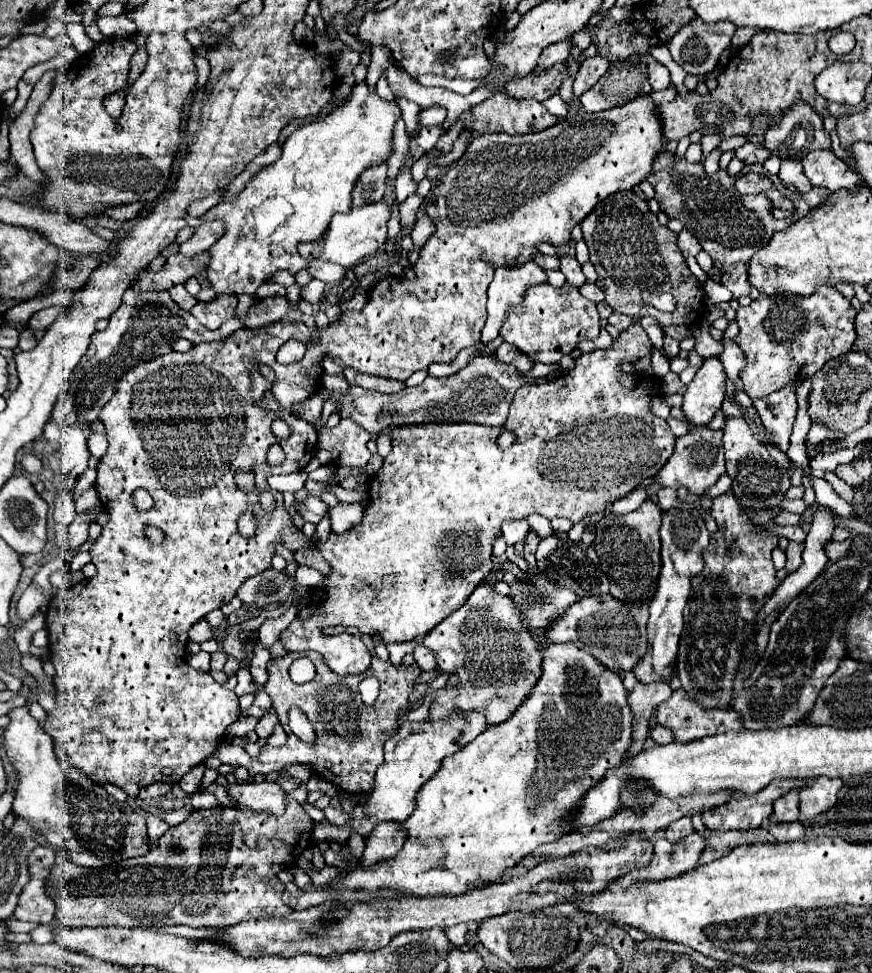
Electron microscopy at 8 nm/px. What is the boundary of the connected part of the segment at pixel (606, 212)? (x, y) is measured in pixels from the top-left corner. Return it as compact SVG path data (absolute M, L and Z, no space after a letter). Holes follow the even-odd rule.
M634 190L616 192L602 202L582 220L584 242L590 250L590 262L598 272L596 284L606 294L606 302L614 312L626 316L654 316L658 324L684 324L692 326L700 320L704 290L696 278L692 278L686 260L676 246L676 234L662 226L658 218L648 210L648 204L636 196ZM642 290L666 290L672 292L678 306L674 312L658 312L642 304Z

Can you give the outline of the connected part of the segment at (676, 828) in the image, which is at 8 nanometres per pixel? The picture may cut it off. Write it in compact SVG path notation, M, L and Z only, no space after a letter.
M684 816L684 818L676 820L676 822L672 822L672 824L664 830L664 836L666 836L666 840L670 840L670 842L678 842L680 838L686 838L686 836L692 834L692 832L694 832L692 820L690 820L688 816Z

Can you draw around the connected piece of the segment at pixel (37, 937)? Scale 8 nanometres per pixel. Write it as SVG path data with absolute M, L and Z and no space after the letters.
M38 925L30 932L32 942L36 944L48 944L54 942L52 928L46 925Z

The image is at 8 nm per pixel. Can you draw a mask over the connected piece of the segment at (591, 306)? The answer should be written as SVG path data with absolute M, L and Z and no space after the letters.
M550 284L530 286L526 300L508 310L508 318L500 328L500 336L528 354L534 362L558 364L564 354L570 354L584 338L596 340L600 334L600 316L594 302L588 302L574 286L564 284L560 290Z

